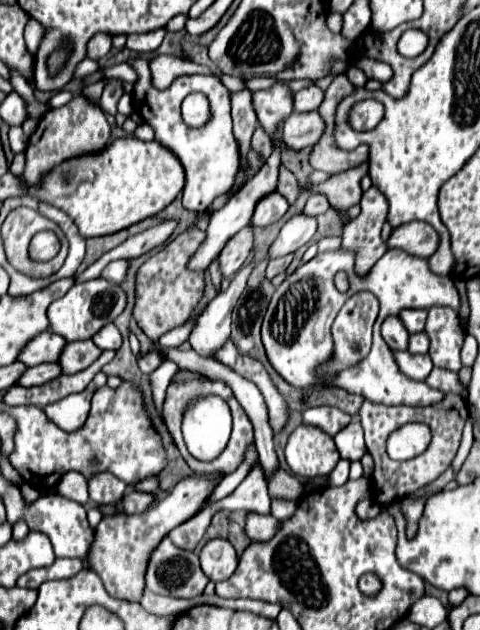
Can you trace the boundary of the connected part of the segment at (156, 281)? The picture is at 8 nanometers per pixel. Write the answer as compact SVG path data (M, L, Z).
M199 228L179 234L175 240L165 244L155 256L151 256L137 272L137 304L135 304L135 322L139 328L157 342L165 332L181 326L193 308L197 306L203 294L203 272L189 272L185 268L191 254L203 242L203 232Z

